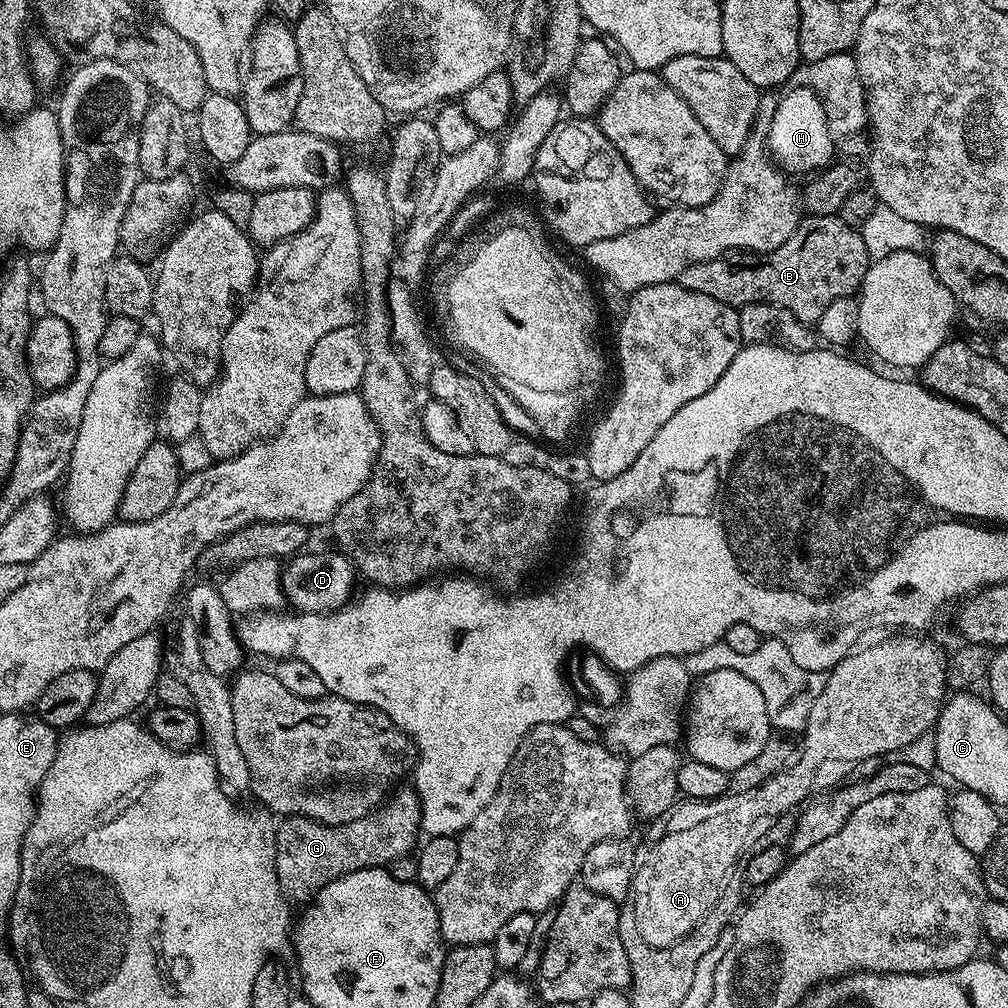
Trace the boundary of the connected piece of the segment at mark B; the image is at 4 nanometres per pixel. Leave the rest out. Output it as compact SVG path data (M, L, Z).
M838 214L808 216L801 219L796 232L778 250L694 262L694 266L682 270L678 282L686 290L710 294L710 298L733 306L758 302L777 304L790 310L803 324L815 325L830 302L859 293L869 263L866 242L858 228L851 228Z

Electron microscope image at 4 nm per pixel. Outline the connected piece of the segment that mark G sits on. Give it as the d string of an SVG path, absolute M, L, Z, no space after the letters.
M411 787L393 791L375 812L349 824L319 824L305 816L281 819L276 830L280 889L289 901L307 905L321 888L340 876L363 868L383 868L405 859L407 852L417 847L421 836L420 799Z

